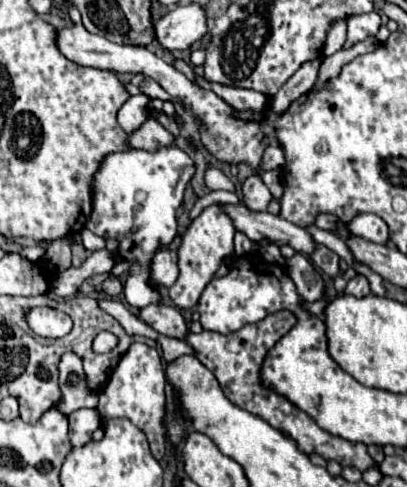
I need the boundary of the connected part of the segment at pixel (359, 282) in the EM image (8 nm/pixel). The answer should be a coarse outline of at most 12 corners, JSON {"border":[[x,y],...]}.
{"border":[[357,274],[347,282],[345,292],[357,298],[371,294],[369,280]]}

